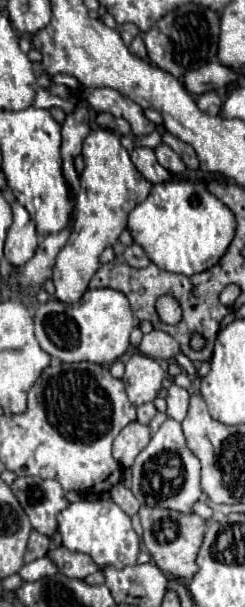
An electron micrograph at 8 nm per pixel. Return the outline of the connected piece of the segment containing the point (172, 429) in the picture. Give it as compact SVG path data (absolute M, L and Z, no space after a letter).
M168 418L152 436L150 444L136 456L132 464L132 494L140 504L160 506L184 514L190 514L192 506L202 498L200 460L186 446L182 426L176 420Z

